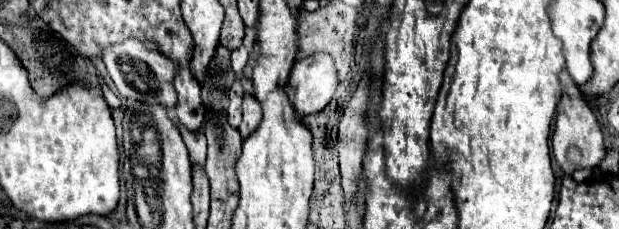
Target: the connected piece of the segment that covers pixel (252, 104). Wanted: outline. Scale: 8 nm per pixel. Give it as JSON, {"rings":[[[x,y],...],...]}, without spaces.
{"rings":[[[244,94],[242,100],[242,124],[240,124],[240,134],[242,138],[246,138],[248,134],[252,134],[256,130],[256,126],[262,120],[262,108],[258,104],[258,100],[252,94]]]}

